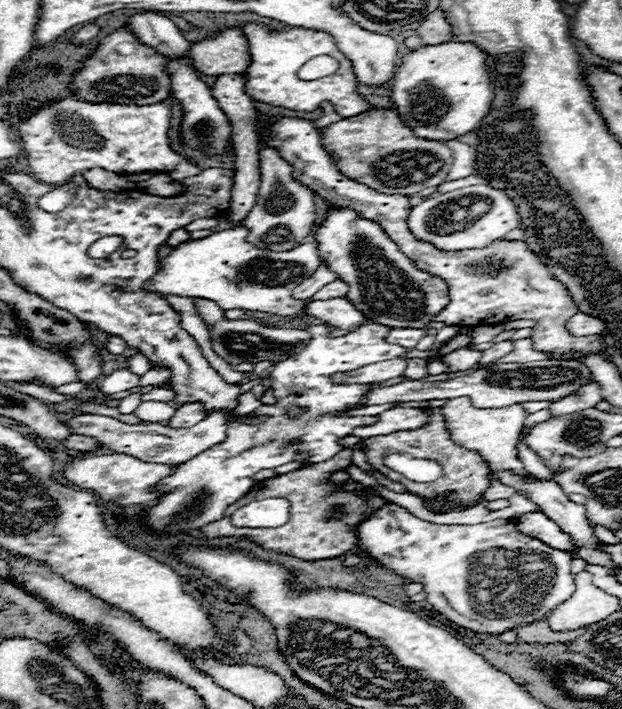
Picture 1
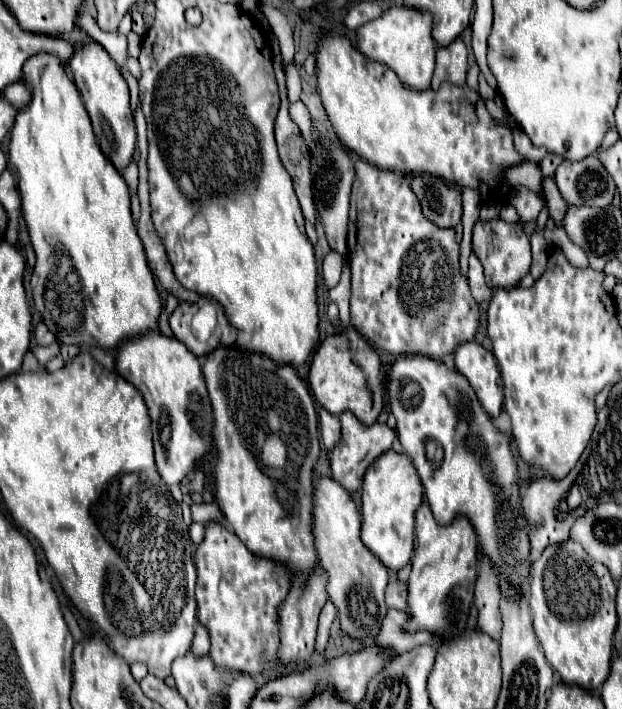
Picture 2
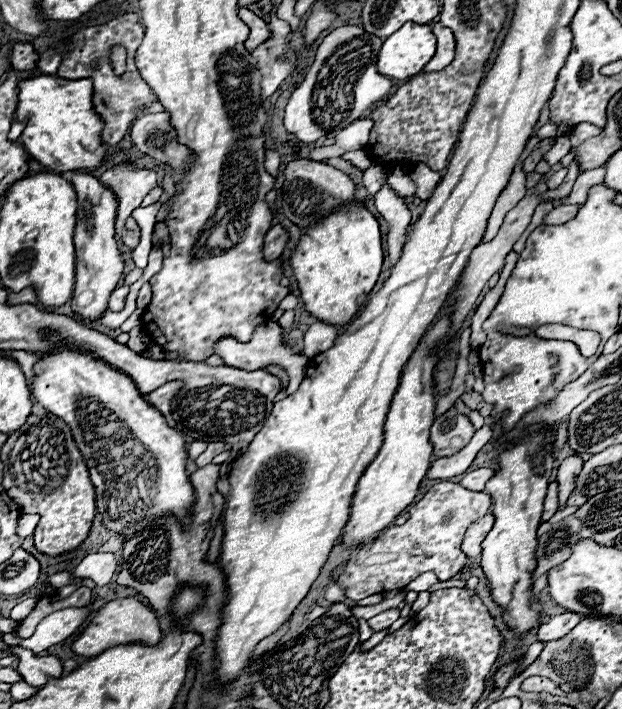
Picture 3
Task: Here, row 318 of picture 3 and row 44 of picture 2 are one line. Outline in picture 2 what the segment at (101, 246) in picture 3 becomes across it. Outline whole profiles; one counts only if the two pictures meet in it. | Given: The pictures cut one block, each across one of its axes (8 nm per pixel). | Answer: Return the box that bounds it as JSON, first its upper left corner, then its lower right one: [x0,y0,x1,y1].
[68,40,136,172]

